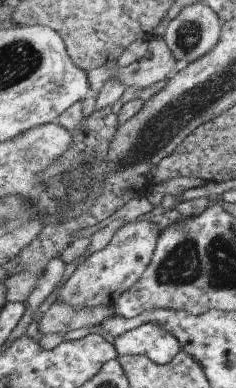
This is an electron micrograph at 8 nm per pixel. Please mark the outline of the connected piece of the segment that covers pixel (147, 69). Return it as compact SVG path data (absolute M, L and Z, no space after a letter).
M164 36L164 39L150 40L148 54L128 67L109 69L107 66L102 66L89 74L92 78L93 89L97 92L101 92L111 79L121 79L128 84L128 87L146 88L171 76L170 74L177 70L177 64L179 64L179 59Z

